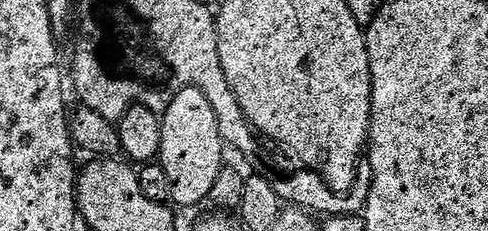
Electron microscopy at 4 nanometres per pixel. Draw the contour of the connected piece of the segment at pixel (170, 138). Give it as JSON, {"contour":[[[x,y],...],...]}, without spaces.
{"contour":[[[182,88],[161,116],[159,163],[166,172],[169,183],[168,199],[174,205],[182,204],[185,208],[193,208],[212,194],[213,187],[221,176],[221,151],[221,135],[215,122],[215,110],[211,110],[211,102],[207,102],[198,88]]]}

